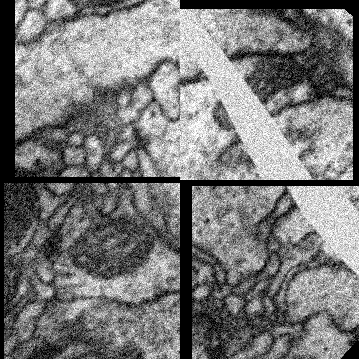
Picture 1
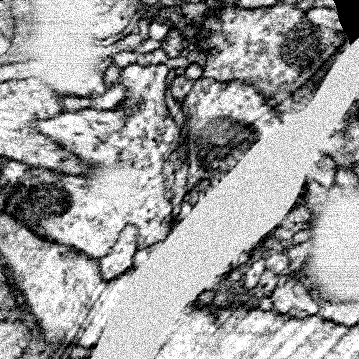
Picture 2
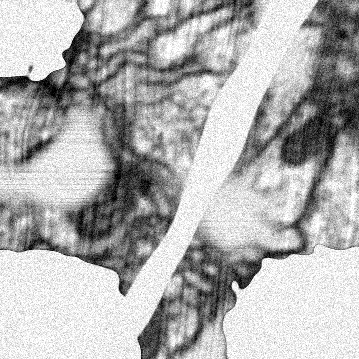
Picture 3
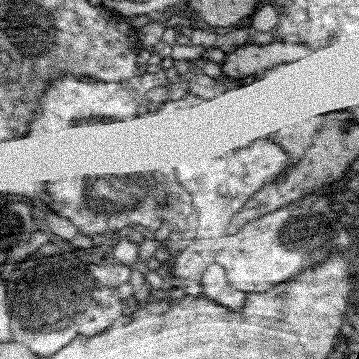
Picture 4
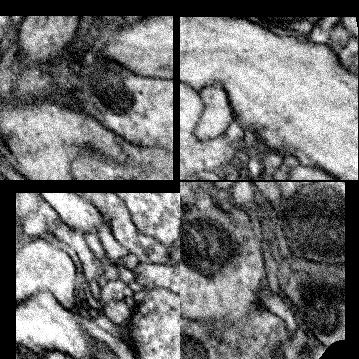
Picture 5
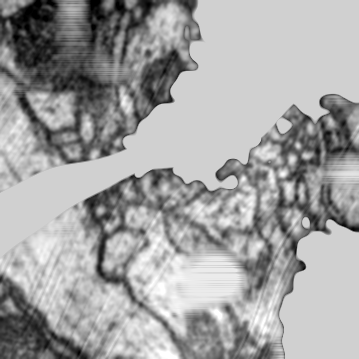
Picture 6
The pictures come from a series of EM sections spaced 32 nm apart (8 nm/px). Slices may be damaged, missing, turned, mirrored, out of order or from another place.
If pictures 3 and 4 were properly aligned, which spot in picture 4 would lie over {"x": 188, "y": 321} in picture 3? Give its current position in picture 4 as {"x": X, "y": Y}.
{"x": 106, "y": 314}

